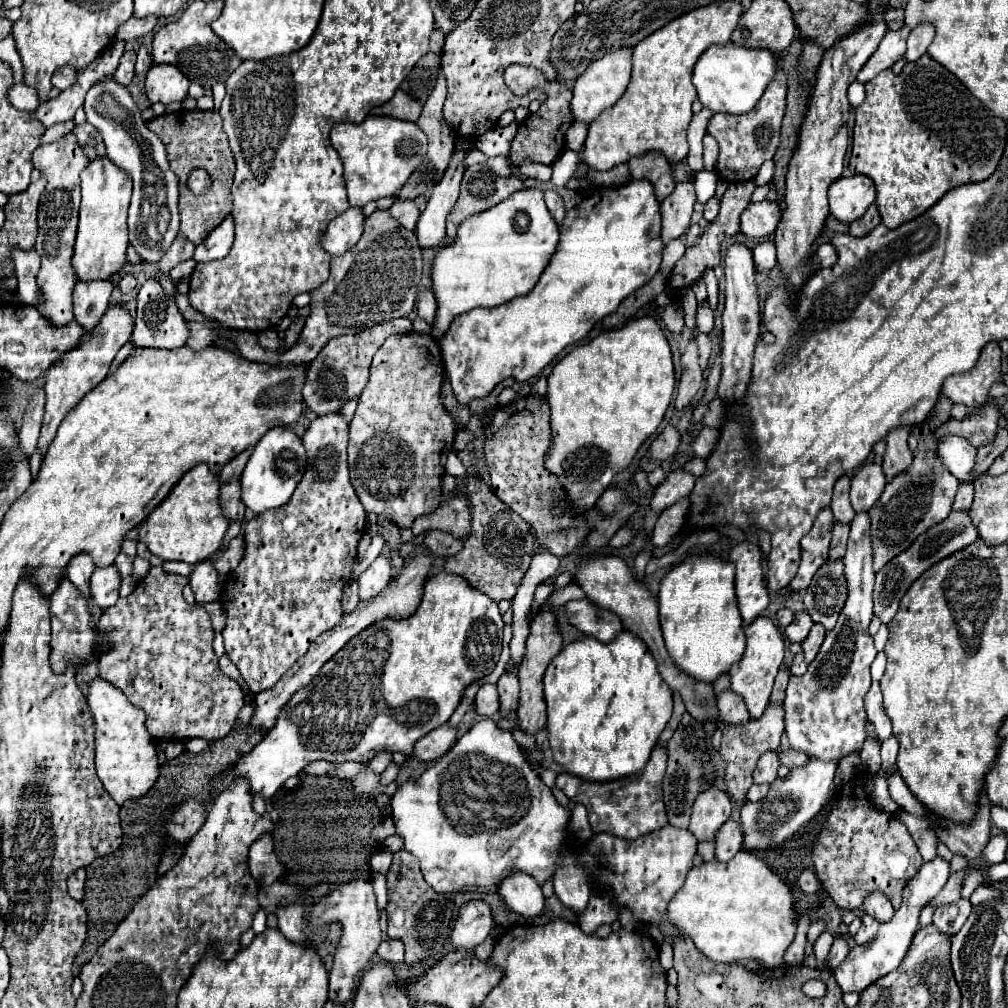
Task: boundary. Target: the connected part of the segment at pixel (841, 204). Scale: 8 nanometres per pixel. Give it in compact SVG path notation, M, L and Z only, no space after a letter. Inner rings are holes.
M866 175L842 177L828 191L830 213L842 223L852 223L860 219L874 203L874 199L876 187L874 181Z

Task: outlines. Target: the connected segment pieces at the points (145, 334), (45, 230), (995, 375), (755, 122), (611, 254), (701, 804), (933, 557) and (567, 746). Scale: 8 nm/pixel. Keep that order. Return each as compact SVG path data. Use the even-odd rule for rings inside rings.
M148 279L140 291L138 291L138 309L136 309L136 325L132 333L132 345L134 349L178 349L186 343L186 335L190 335L186 321L182 321L182 313L178 311L178 305L166 297L162 285L156 279Z
M74 133L62 137L56 143L42 143L34 155L32 163L46 177L46 189L40 199L40 217L38 217L38 237L36 237L36 253L42 259L42 267L38 271L38 287L42 289L42 301L38 305L40 315L46 315L54 325L68 323L72 315L72 287L78 281L72 269L74 255L74 239L78 227L78 207L80 207L80 173L88 167L90 159L84 149L78 145Z
M990 341L982 347L976 367L966 373L950 375L942 383L942 393L954 401L964 403L970 409L982 407L988 401L988 389L994 381L1000 379L1000 347L996 341Z
M778 69L754 109L750 109L748 113L742 113L742 115L716 113L712 117L712 121L708 123L708 133L720 145L720 157L716 163L716 175L720 179L724 179L726 183L750 181L750 179L754 179L754 175L758 173L762 163L774 157L778 143L780 143L782 117L786 113L786 91L788 91L786 73L782 69Z
M630 181L618 189L594 191L566 213L558 247L540 283L528 295L494 309L472 309L450 325L450 331L442 338L442 358L458 403L470 405L472 399L488 397L508 377L514 377L518 383L536 377L568 345L584 339L596 321L614 313L624 297L646 285L652 279L650 275L658 271L660 257L660 203L654 199L654 187Z
M710 785L696 799L688 829L698 841L710 841L716 837L718 827L726 823L726 819L730 817L730 811L732 811L730 795L724 789Z
M950 513L946 521L934 525L930 531L926 531L924 535L920 535L914 545L910 549L906 549L906 553L900 553L898 557L894 557L890 563L886 563L878 573L876 573L876 585L874 585L874 615L882 621L882 625L888 625L898 607L900 601L904 597L904 593L910 589L910 585L926 571L930 569L934 563L938 563L940 559L952 555L954 551L962 551L968 545L972 545L978 539L978 531L976 527L970 523L968 513Z
M626 629L610 643L600 643L594 637L582 637L568 643L546 669L544 695L554 759L566 769L566 773L586 781L612 781L642 771L658 735L672 715L672 691L660 677L654 657L646 643Z

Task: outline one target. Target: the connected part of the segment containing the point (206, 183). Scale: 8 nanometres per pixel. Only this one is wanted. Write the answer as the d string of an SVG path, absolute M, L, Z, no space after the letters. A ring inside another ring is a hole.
M194 169L194 171L190 173L188 185L192 187L192 191L194 191L196 195L200 195L202 191L206 191L206 187L210 187L210 177L206 175L204 169Z

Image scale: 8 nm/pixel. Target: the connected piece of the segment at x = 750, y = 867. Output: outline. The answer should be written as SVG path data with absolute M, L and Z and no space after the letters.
M740 851L724 863L714 859L690 869L682 889L668 905L668 919L678 931L684 931L708 959L720 963L758 959L768 967L780 967L796 935L790 887L750 851Z

